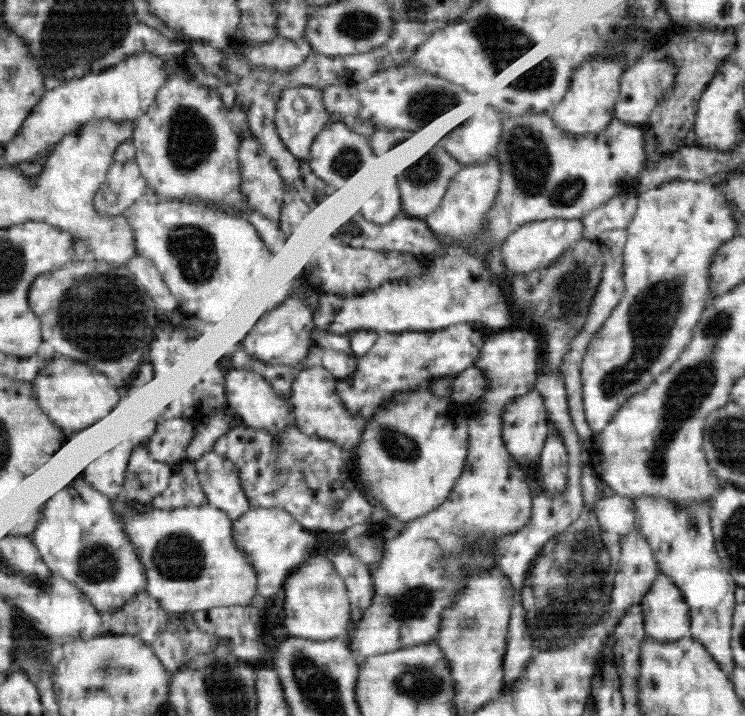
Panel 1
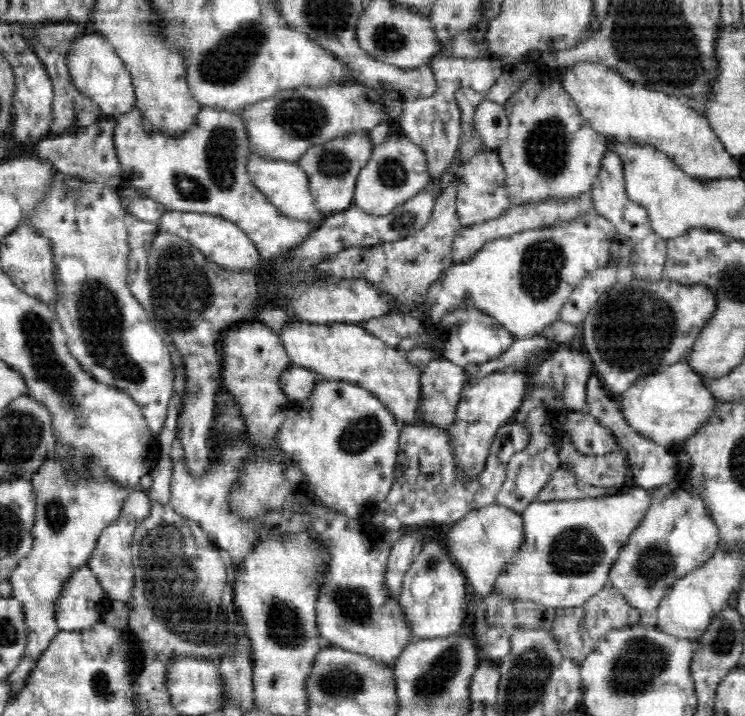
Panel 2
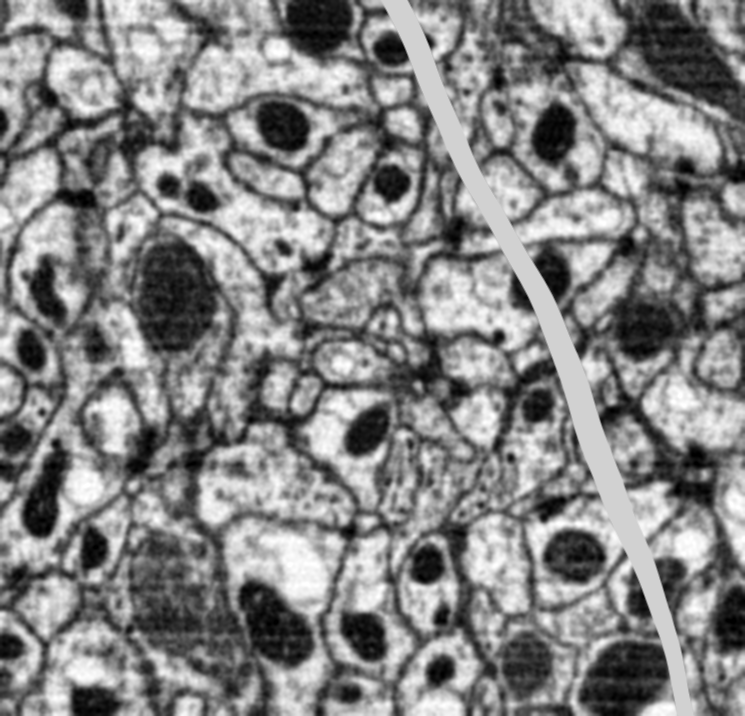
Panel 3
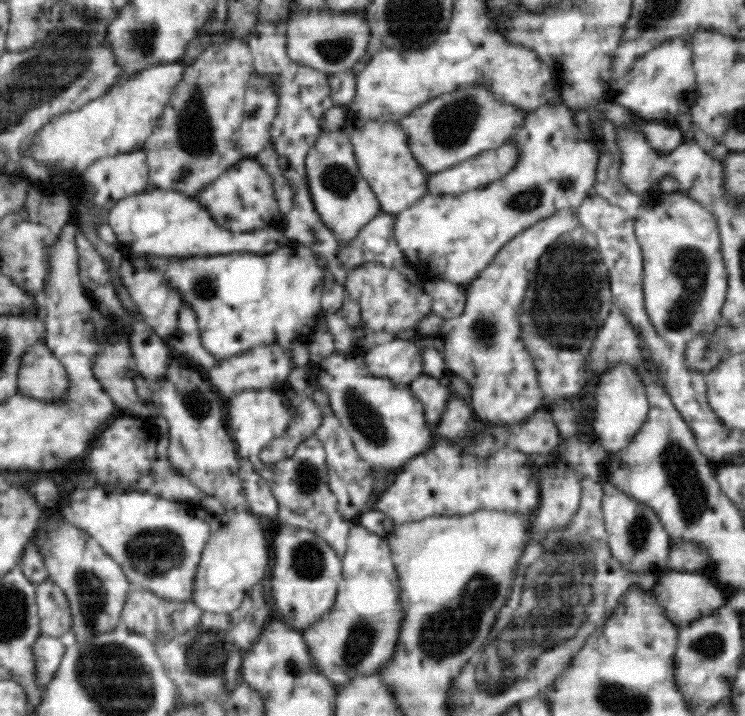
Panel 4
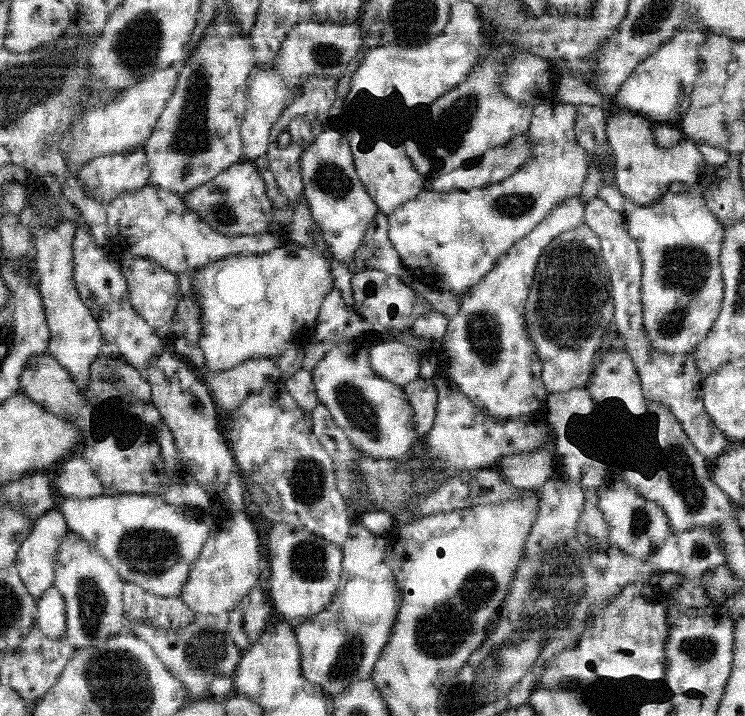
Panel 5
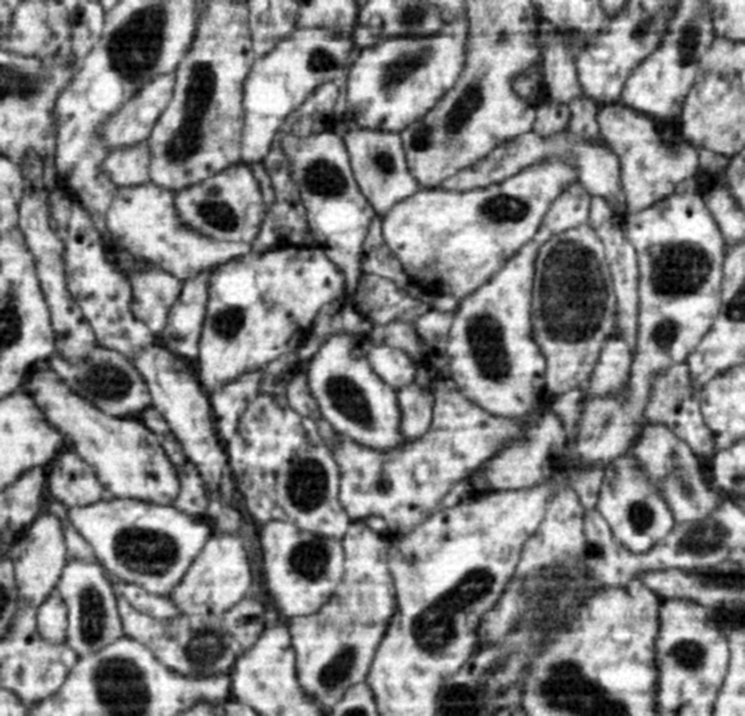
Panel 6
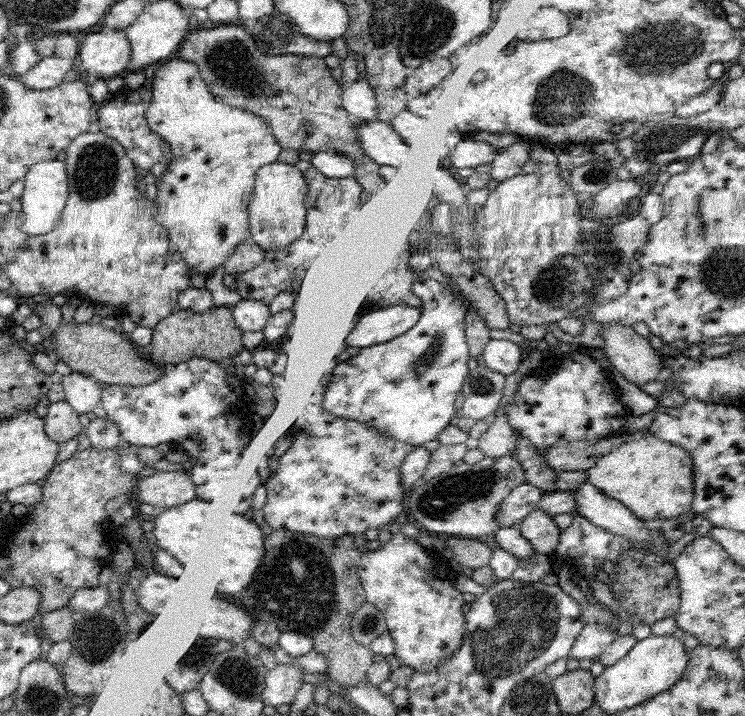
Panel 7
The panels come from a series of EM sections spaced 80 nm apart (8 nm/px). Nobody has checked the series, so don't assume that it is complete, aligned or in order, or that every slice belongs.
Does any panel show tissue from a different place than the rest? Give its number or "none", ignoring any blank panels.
7

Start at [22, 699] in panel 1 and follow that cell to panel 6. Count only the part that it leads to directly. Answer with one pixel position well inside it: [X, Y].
[2, 715]

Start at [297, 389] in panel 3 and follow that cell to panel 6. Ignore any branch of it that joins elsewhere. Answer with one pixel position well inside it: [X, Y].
[417, 404]

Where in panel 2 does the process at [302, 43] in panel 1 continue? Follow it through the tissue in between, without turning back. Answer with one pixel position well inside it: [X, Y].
[433, 123]

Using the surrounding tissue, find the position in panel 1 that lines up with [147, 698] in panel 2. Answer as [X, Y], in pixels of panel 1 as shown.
[603, 705]

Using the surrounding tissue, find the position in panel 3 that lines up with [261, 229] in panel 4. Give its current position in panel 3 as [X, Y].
[474, 232]

